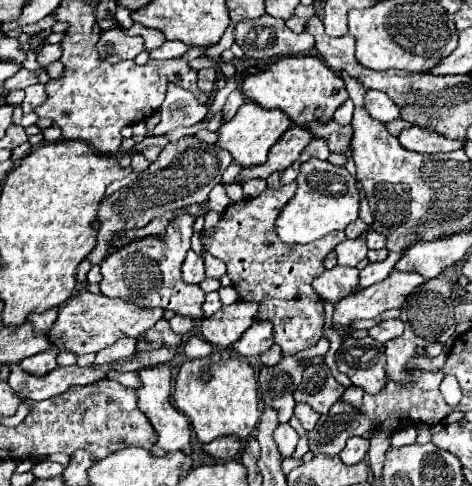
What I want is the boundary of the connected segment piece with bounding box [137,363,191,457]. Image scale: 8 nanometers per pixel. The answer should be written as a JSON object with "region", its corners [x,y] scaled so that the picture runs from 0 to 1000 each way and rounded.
{"region":[[[345,747],[345,751],[328,751],[316,757],[301,757],[292,763],[299,780],[299,796],[290,800],[290,817],[294,817],[294,842],[316,858],[320,874],[328,879],[337,903],[333,912],[320,920],[320,932],[328,940],[345,940],[362,928],[388,928],[388,932],[405,932],[405,916],[400,916],[400,866],[396,858],[375,846],[358,817],[362,817],[362,751]]]}

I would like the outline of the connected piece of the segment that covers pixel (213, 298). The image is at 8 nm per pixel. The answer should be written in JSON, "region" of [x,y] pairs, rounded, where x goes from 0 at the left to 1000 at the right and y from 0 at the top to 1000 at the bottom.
{"region":[[[439,603],[434,611],[434,623],[430,623],[430,652],[447,652],[451,644],[460,644],[468,636],[468,615],[464,615],[464,603]]]}

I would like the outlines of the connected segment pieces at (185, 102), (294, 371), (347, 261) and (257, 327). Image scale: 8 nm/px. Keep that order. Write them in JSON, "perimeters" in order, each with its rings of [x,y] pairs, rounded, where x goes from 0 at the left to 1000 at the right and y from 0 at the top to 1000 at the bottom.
{"perimeters":[[[[358,175],[354,200],[350,200],[337,233],[341,233],[341,253],[324,270],[311,274],[316,282],[350,278],[375,261],[405,261],[405,257],[430,249],[439,237],[439,216],[422,216],[417,204],[400,187]]],[[[600,735],[578,755],[557,755],[549,767],[549,792],[557,800],[557,829],[591,850],[591,870],[608,870],[621,854],[621,809],[638,784],[642,751],[629,735]]],[[[769,488],[748,492],[748,496],[727,496],[710,512],[714,533],[718,533],[718,545],[739,545],[739,549],[756,549],[756,541],[778,529],[778,516],[782,512],[778,512]]],[[[540,660],[511,693],[498,702],[494,718],[511,735],[549,735],[578,710],[578,669],[566,660]]]]}

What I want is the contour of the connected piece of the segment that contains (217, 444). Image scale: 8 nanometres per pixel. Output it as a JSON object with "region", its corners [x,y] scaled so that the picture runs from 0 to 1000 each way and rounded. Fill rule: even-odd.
{"region":[[[464,899],[430,920],[430,928],[439,928],[456,944],[494,944],[498,936],[506,936],[511,924],[515,907],[506,907],[502,899]]]}

